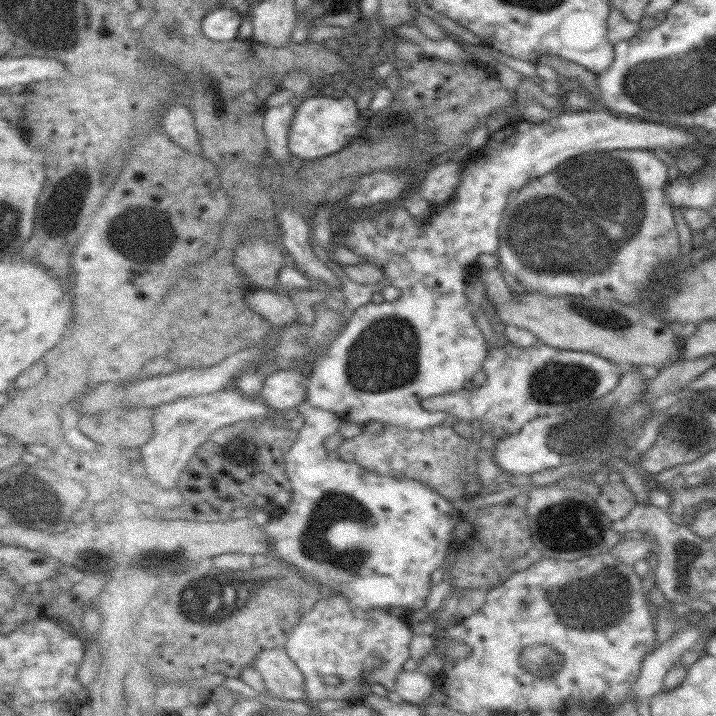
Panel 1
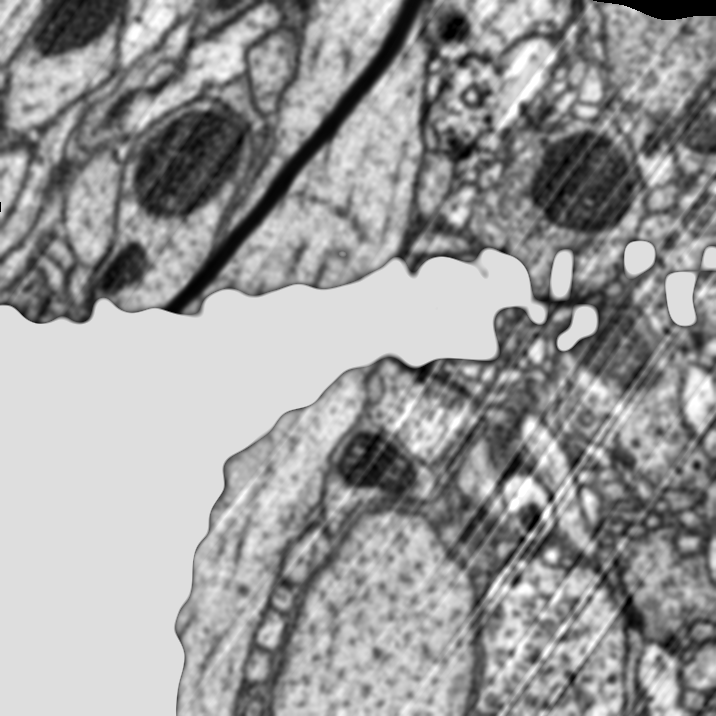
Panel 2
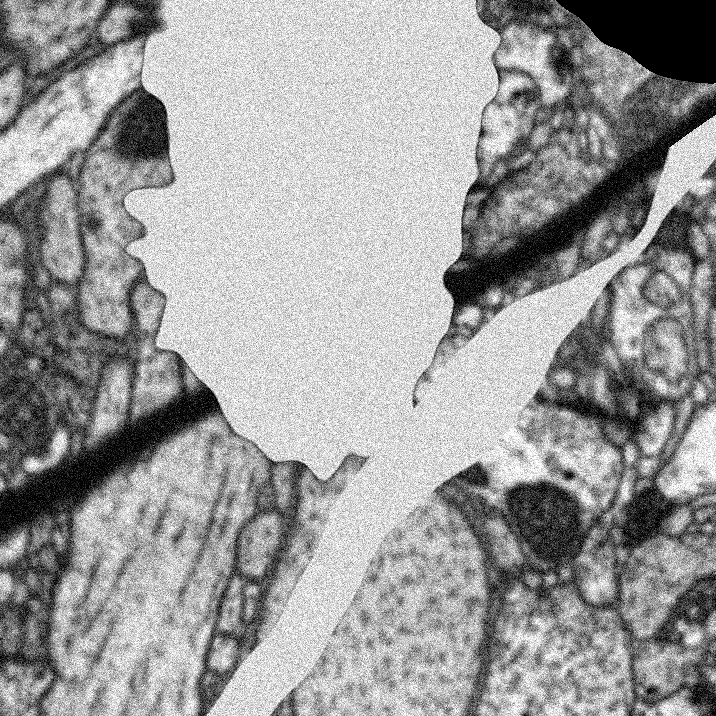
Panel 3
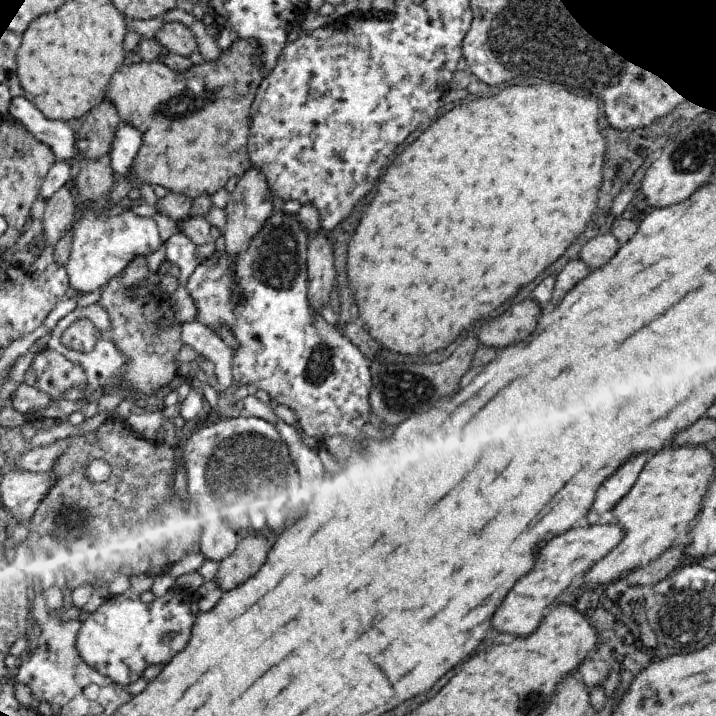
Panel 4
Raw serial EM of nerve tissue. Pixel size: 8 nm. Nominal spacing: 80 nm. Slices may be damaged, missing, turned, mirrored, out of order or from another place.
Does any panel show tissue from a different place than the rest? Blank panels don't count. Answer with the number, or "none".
1

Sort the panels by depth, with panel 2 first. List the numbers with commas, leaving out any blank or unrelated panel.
2, 4, 3

